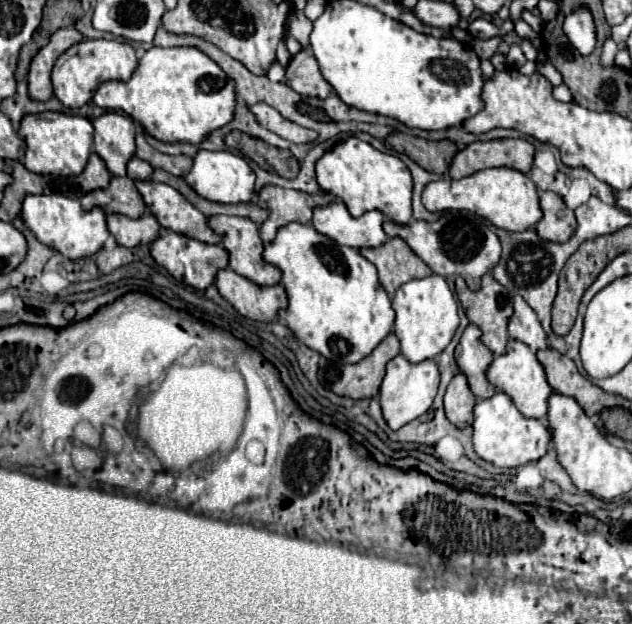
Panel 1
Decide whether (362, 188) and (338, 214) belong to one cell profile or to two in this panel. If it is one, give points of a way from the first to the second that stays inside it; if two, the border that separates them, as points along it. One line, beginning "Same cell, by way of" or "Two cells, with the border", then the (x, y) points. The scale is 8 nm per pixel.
Two cells, with the border (337, 198), (346, 204), (348, 211), (354, 217), (359, 217), (368, 211), (376, 210), (381, 211), (384, 218)

